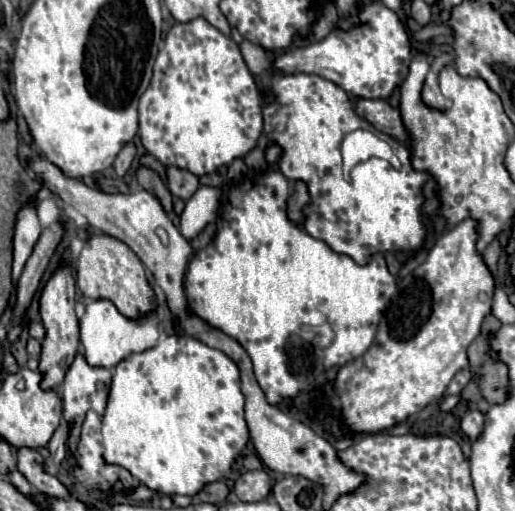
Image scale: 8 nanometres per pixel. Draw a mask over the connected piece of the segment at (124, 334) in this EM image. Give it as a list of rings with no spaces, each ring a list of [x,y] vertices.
[[[96,299],[86,305],[84,315],[80,317],[80,343],[84,359],[92,367],[114,369],[120,361],[128,359],[132,353],[140,353],[154,347],[158,339],[160,339],[160,325],[156,311],[150,311],[138,319],[128,319],[116,309],[114,303],[106,299]]]

